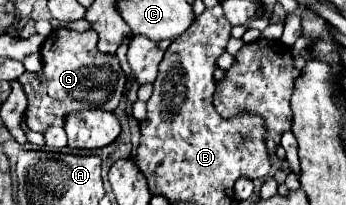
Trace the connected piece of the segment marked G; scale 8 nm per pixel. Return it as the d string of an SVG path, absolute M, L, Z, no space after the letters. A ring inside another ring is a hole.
M53 29L43 47L43 69L39 73L23 73L19 81L29 97L29 129L43 133L47 127L63 125L65 113L81 109L115 111L125 89L125 73L115 55L103 53L97 47L99 35L95 29L83 33L73 29Z

